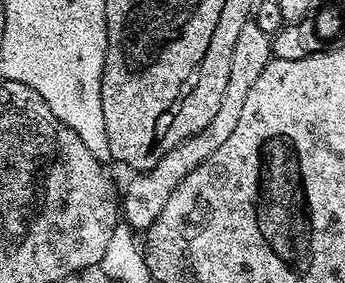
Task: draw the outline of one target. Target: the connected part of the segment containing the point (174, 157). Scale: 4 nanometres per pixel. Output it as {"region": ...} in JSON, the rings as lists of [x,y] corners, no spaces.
{"region":[[[250,19],[246,22],[239,39],[235,42],[234,54],[231,58],[230,79],[227,81],[227,89],[223,94],[223,101],[219,105],[219,111],[213,116],[210,123],[194,137],[187,138],[177,148],[171,148],[167,155],[163,156],[155,167],[138,172],[129,181],[129,186],[123,189],[123,221],[136,231],[147,231],[155,219],[159,219],[159,211],[163,211],[163,206],[167,199],[171,199],[171,191],[199,167],[209,156],[216,151],[235,131],[235,126],[239,124],[239,114],[243,112],[247,95],[251,87],[259,80],[259,75],[263,75],[263,67],[273,57],[273,47],[270,34],[264,33],[257,25],[256,20]]]}

